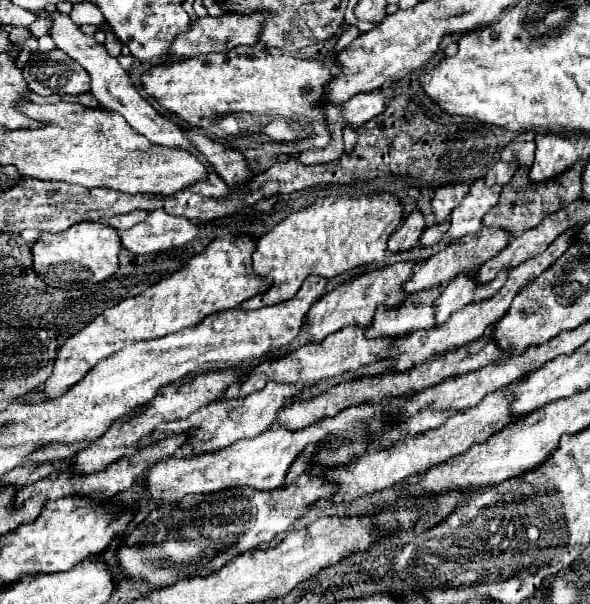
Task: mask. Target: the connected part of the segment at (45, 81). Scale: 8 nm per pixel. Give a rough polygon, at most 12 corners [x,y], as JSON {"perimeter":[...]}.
{"perimeter":[[60,50],[32,52],[24,80],[40,96],[90,90],[88,72]]}

